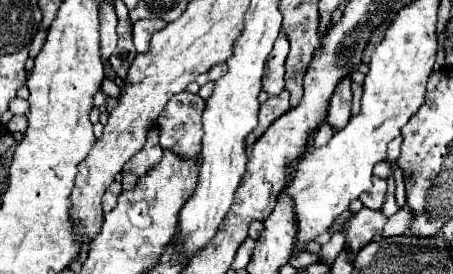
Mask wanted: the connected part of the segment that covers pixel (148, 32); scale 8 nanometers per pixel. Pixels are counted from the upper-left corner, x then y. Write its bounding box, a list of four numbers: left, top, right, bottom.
[132,19,166,53]

